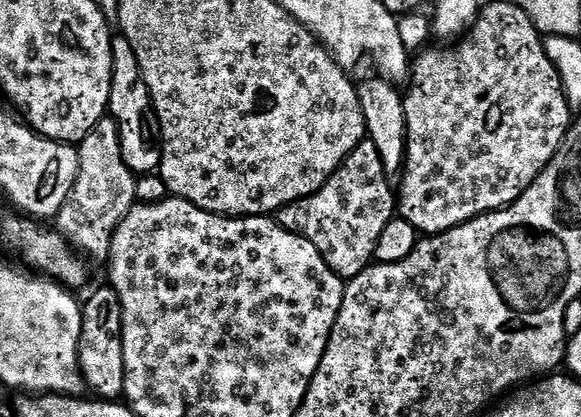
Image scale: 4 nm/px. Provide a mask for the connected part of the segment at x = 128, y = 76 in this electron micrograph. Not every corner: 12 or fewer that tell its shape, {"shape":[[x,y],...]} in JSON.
{"shape":[[122,35],[112,38],[108,112],[137,174],[160,166],[150,90]]}

